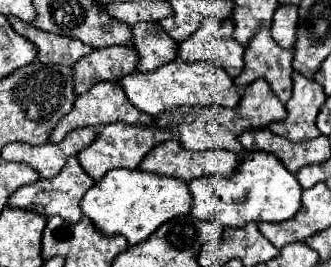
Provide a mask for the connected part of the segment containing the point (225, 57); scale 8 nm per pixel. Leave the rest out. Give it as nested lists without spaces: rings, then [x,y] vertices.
[[[203,20],[193,36],[177,44],[177,58],[207,60],[221,66],[231,78],[243,68],[243,46],[233,38],[233,20]]]

